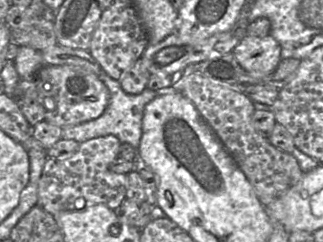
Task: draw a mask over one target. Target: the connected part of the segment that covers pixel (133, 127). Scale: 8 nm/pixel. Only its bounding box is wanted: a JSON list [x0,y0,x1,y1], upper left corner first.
[62,68,158,169]

